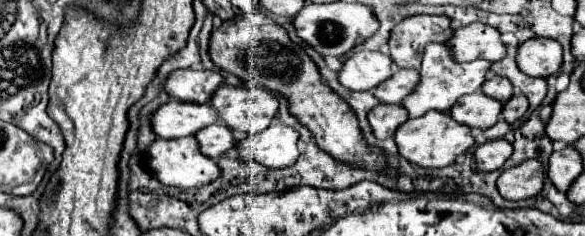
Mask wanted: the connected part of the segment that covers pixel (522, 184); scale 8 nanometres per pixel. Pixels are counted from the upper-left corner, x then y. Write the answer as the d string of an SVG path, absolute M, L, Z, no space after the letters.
M524 161L512 169L506 169L498 177L498 191L504 199L520 201L538 197L544 187L544 165L540 161Z

